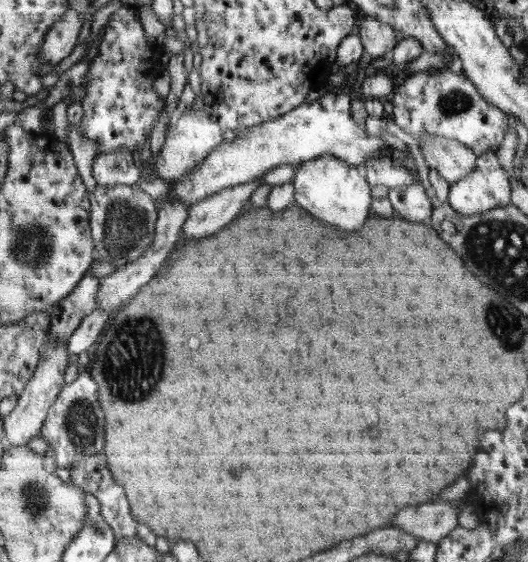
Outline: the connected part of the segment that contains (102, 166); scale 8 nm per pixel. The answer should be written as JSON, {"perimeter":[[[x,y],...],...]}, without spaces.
{"perimeter":[[[121,147],[119,151],[97,156],[93,174],[100,186],[134,185],[140,181],[140,169],[132,152]]]}

